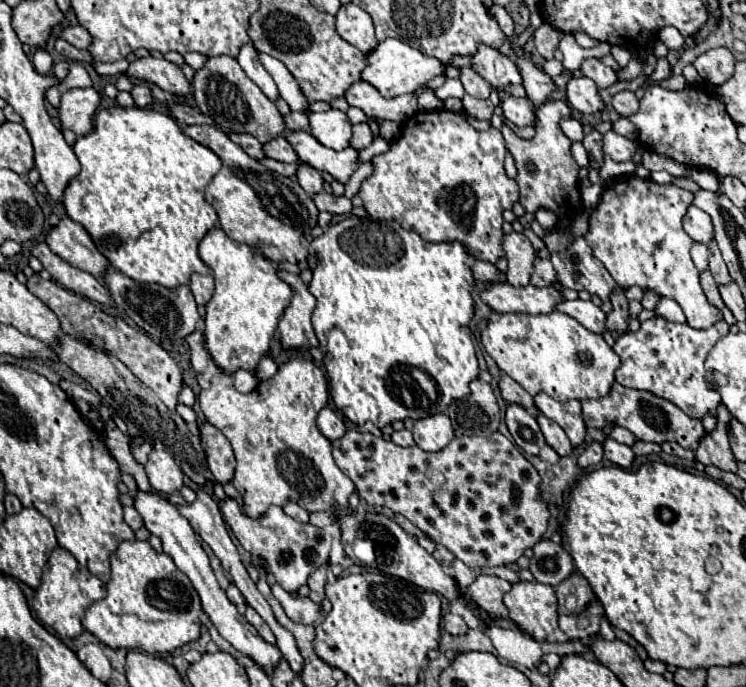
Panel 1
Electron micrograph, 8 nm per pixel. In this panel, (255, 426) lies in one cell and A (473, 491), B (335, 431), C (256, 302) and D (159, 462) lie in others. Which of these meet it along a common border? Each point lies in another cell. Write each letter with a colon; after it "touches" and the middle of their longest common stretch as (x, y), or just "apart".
A: touches (340, 468)
B: touches (319, 428)
C: touches (225, 372)
D: apart

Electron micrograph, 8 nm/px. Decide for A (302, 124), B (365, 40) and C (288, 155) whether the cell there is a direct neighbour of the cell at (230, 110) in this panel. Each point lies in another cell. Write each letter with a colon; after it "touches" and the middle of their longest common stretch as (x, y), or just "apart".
A: touches (284, 122)
B: apart
C: touches (272, 138)

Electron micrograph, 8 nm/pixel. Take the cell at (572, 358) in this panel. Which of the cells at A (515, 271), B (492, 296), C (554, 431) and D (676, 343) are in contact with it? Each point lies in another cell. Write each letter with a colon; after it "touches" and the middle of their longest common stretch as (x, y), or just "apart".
A: apart
B: touches (528, 313)
C: apart
D: touches (620, 363)

